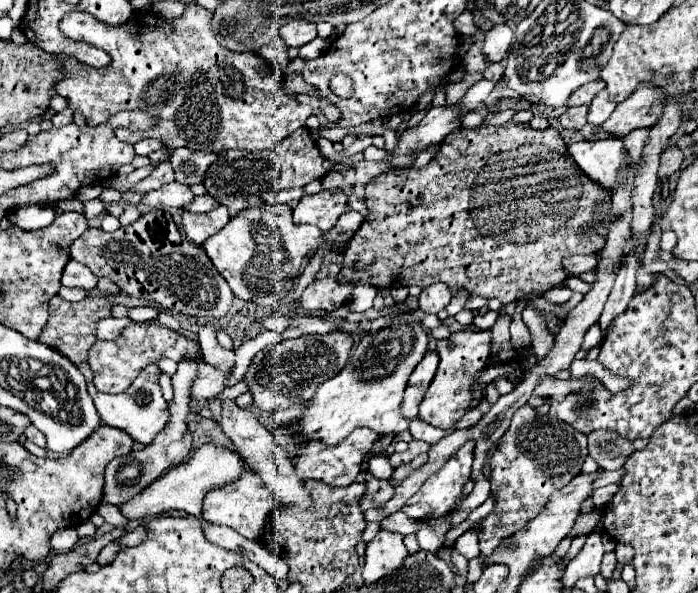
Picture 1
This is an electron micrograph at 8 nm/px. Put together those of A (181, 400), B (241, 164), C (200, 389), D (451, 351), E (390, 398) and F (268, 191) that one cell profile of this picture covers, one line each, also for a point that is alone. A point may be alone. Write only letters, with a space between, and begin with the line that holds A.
A
B F
C
D
E

